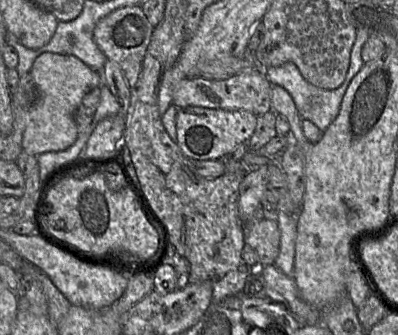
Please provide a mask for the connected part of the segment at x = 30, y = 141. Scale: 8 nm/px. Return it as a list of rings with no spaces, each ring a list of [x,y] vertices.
[[[43,52],[35,59],[31,74],[37,87],[38,99],[27,119],[22,140],[23,150],[36,156],[66,150],[78,137],[75,112],[84,96],[103,84],[102,76],[75,56],[52,52]]]

